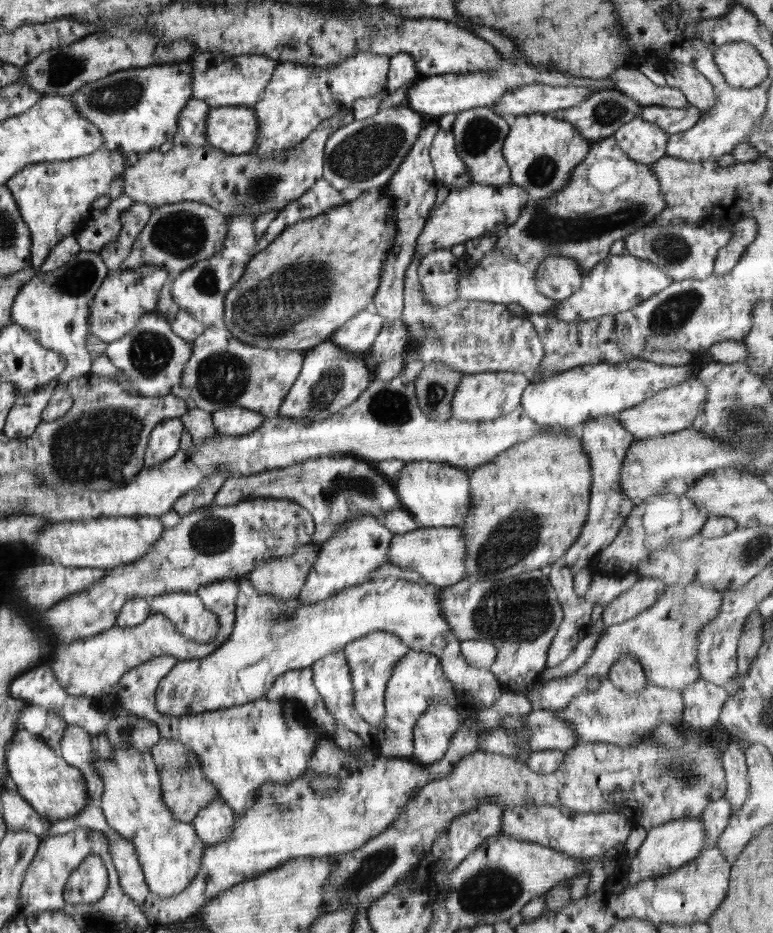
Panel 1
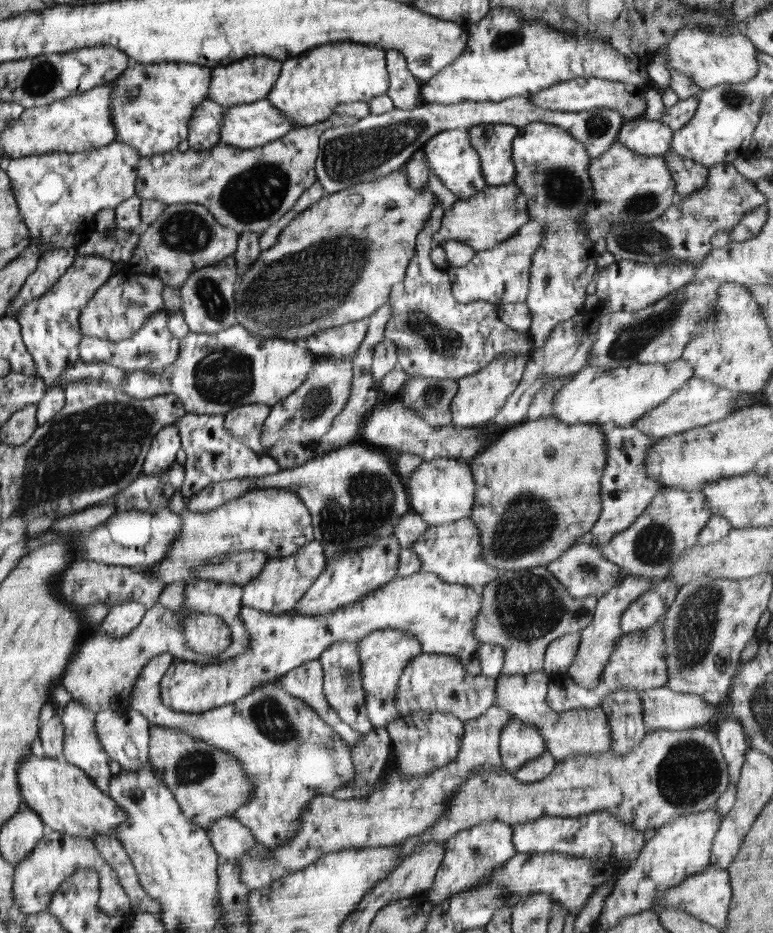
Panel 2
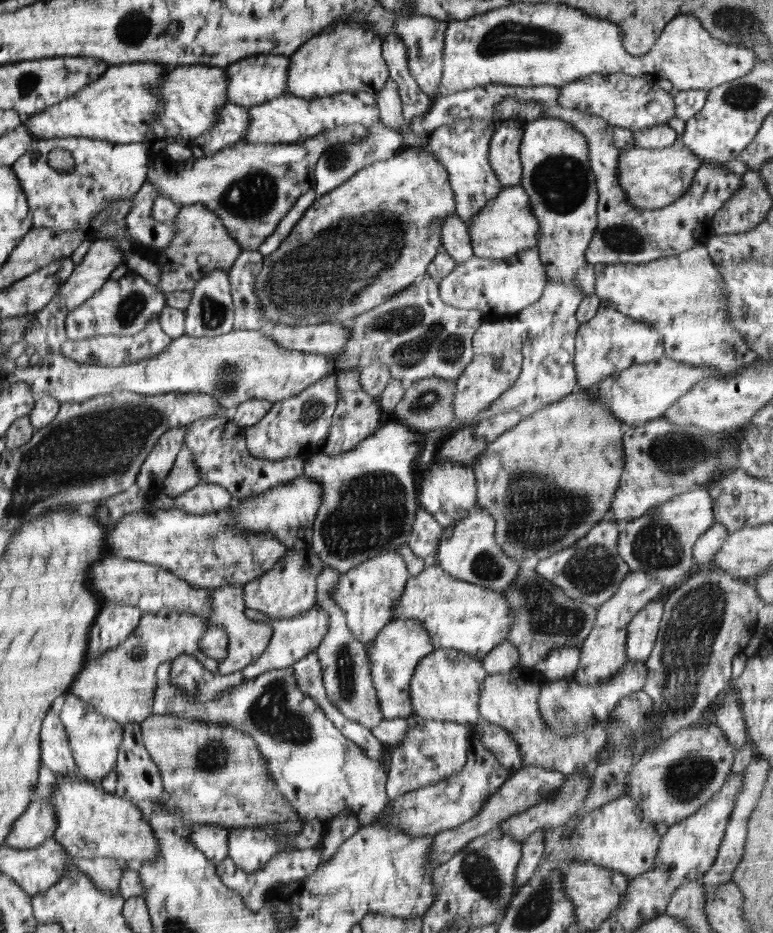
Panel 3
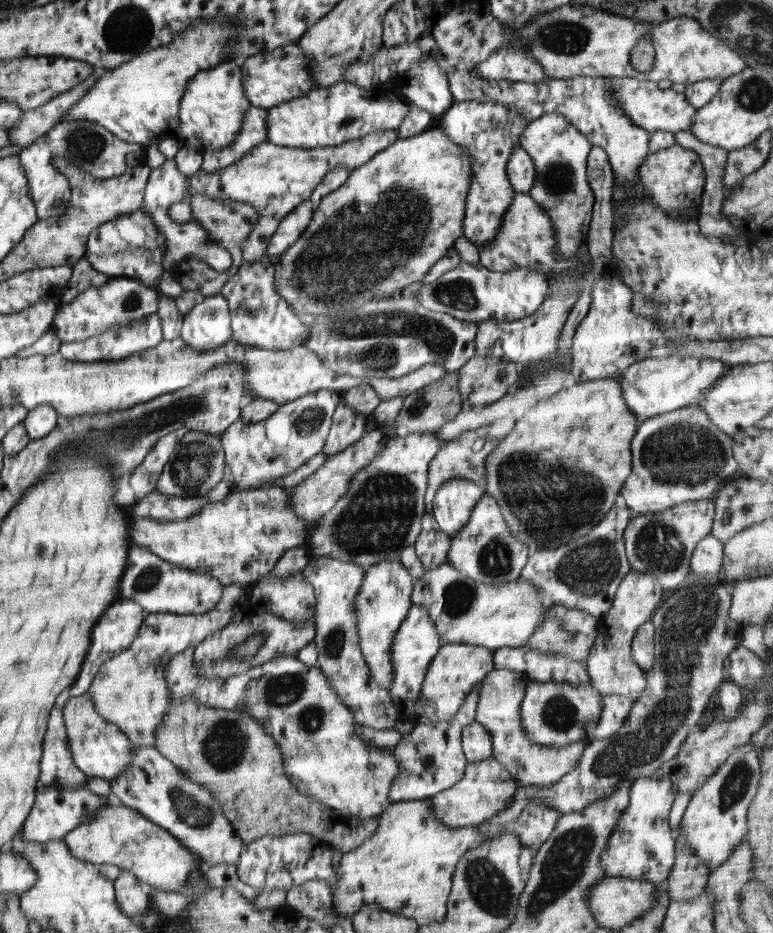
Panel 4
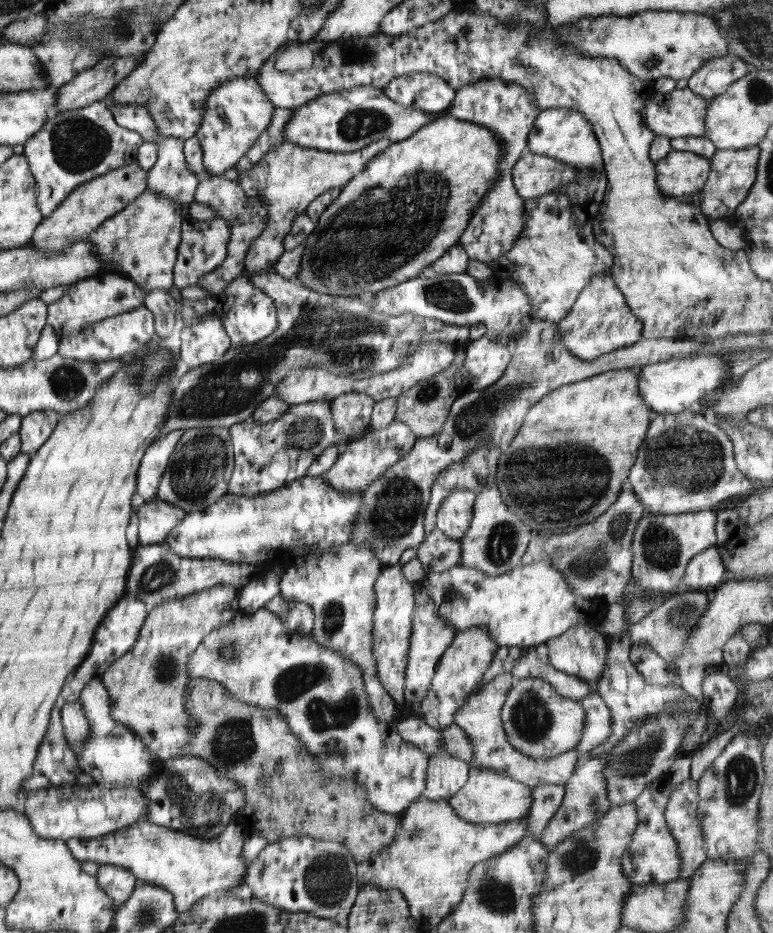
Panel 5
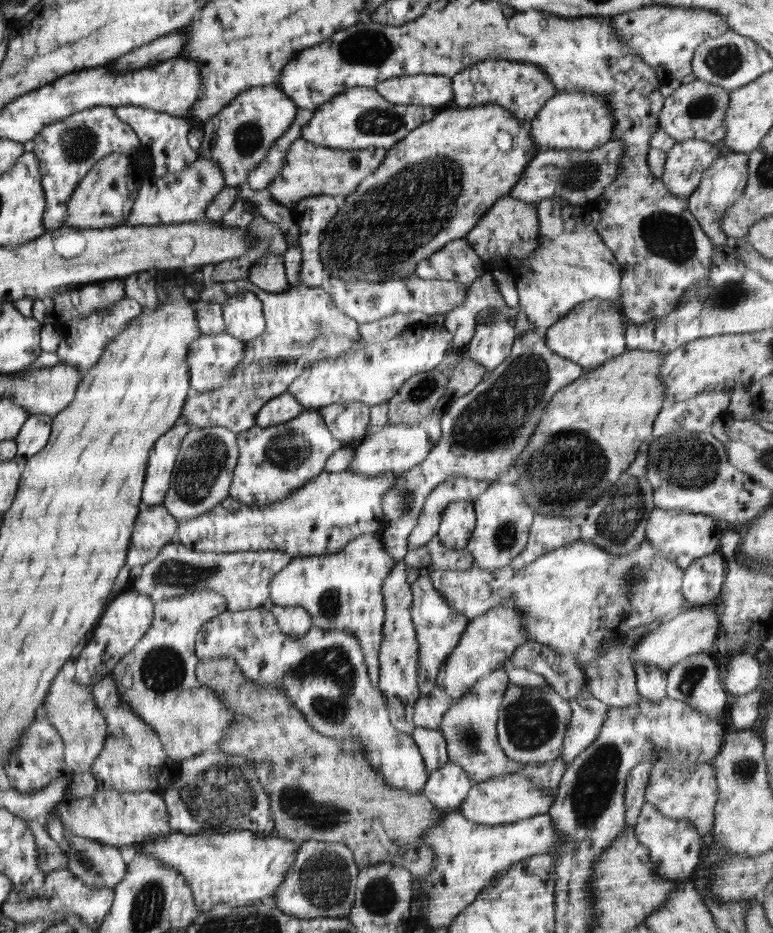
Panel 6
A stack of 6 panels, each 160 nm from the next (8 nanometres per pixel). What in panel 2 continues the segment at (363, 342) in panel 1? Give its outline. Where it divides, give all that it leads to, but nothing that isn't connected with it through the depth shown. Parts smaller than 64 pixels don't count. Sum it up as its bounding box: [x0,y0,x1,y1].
[301,321,367,360]

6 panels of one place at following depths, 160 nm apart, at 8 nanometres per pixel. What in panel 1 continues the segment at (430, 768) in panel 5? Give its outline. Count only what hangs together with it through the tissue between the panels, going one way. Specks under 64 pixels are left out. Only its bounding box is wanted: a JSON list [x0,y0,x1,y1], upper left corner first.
[410,702,460,765]

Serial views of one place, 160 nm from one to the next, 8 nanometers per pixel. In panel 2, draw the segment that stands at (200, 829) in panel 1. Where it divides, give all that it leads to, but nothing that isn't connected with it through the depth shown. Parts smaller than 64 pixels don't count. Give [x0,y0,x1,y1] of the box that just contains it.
[207,817,257,860]

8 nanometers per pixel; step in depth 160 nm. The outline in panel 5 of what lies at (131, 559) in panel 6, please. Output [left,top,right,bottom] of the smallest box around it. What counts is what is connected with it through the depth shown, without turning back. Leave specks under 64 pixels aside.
[133,496,186,546]

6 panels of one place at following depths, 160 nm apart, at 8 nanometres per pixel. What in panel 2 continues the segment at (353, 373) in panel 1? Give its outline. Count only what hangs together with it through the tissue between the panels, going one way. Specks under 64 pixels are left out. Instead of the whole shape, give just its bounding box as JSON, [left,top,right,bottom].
[259,356,351,450]

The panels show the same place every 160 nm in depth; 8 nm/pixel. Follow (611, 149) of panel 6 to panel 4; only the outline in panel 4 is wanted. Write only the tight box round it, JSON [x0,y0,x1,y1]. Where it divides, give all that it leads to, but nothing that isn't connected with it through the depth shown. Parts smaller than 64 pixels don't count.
[505,144,536,194]

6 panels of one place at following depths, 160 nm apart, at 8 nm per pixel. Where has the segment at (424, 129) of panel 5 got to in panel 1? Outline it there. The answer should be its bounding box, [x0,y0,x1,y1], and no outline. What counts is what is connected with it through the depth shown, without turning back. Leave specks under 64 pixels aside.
[221,188,398,351]

